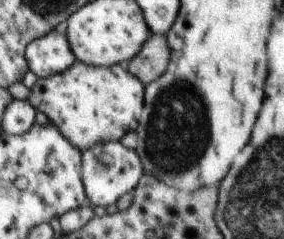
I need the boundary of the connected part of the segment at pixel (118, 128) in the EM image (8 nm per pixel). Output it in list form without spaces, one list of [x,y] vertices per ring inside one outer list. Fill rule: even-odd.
[[[75,61],[65,72],[37,79],[28,101],[81,152],[94,144],[120,141],[139,126],[144,104],[144,86],[128,70],[115,66],[96,67]]]

